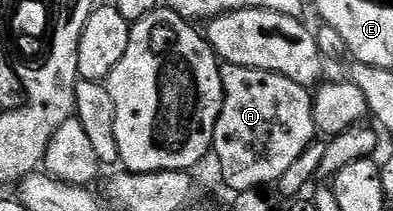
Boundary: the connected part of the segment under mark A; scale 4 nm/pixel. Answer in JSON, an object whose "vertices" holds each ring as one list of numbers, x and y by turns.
{"vertices":[[221,63,220,77,222,78,222,90,224,91,224,101,222,102,222,114,218,118,218,126,214,126,214,138,212,139,212,152,216,160,220,163,220,176,224,179,224,184,228,188,233,188,233,193,251,192,253,190,263,189,263,184,275,185,281,178,282,174,286,174,286,170,290,170,290,165,298,158,302,158,302,154,317,139,316,123,314,122,314,114,312,113,313,93,309,89,303,88,298,82,290,82,290,78,286,78,282,74,274,74,270,70,254,70,253,68,243,68,242,66,234,66,233,64]]}

